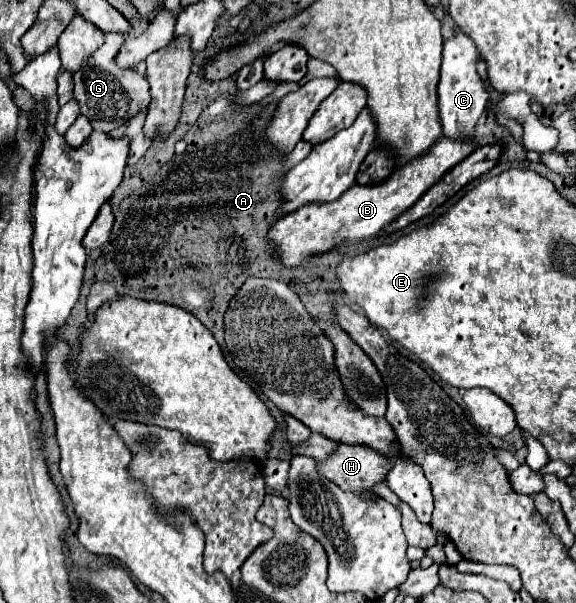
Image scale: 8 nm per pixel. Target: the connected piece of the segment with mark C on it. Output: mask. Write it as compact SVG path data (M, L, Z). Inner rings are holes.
M458 33L456 37L444 41L444 57L442 57L440 83L438 83L438 113L440 113L442 131L450 139L462 139L474 135L474 125L486 109L488 95L484 91L480 75L476 73L478 59L480 53L476 45L464 33Z

